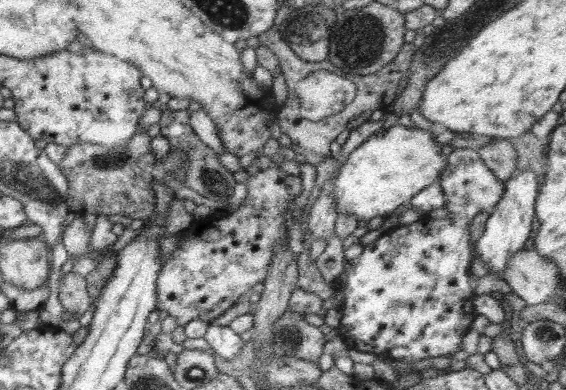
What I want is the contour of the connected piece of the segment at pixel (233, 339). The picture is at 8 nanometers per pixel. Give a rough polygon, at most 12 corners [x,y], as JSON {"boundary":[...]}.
{"boundary":[[210,323],[203,338],[213,355],[233,361],[243,340],[229,324]]}

